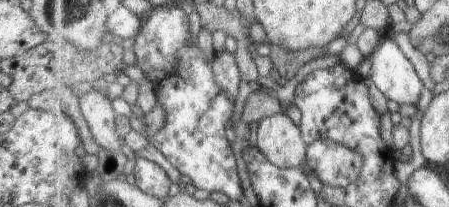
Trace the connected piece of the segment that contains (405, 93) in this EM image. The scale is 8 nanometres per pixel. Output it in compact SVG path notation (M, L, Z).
M386 38L372 60L372 79L388 99L403 105L421 101L426 83L397 41Z

